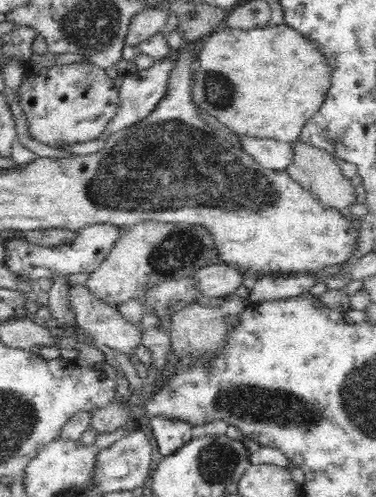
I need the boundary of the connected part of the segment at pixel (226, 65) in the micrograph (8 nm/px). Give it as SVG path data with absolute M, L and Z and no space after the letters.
M286 24L266 26L250 31L227 28L214 32L202 44L200 69L192 86L193 103L216 118L234 133L272 138L292 143L301 138L306 124L326 103L333 84L333 69L324 49L297 28Z

